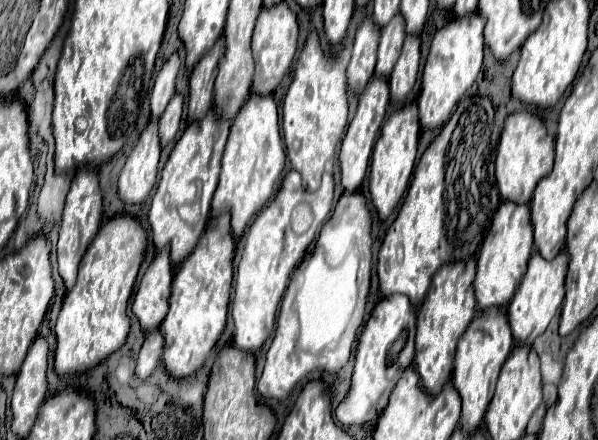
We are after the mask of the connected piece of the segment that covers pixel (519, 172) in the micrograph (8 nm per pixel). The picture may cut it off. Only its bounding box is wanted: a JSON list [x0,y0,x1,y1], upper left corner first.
[496,112,554,204]

